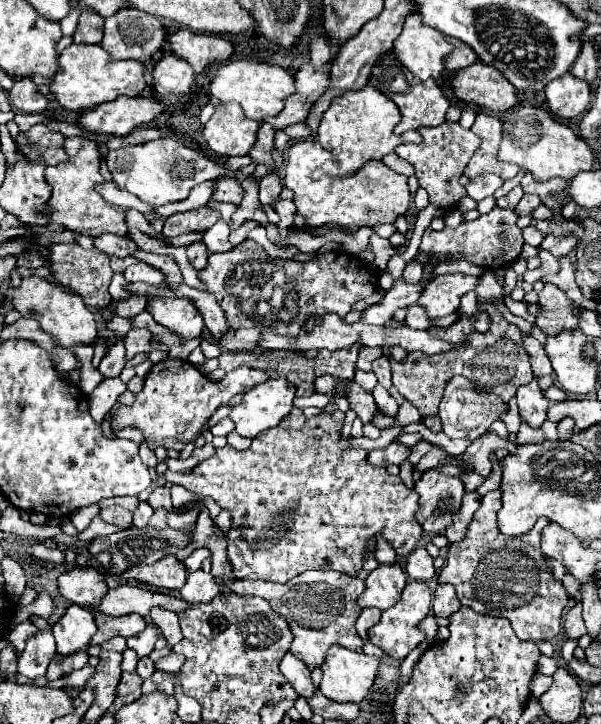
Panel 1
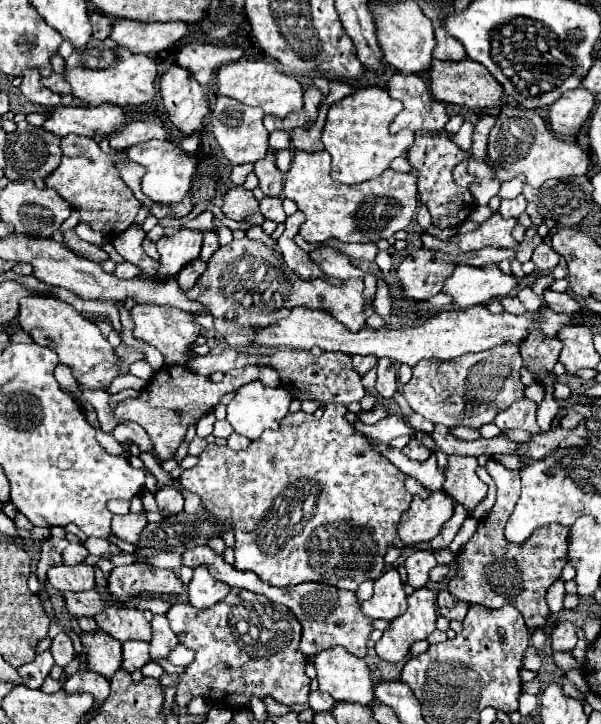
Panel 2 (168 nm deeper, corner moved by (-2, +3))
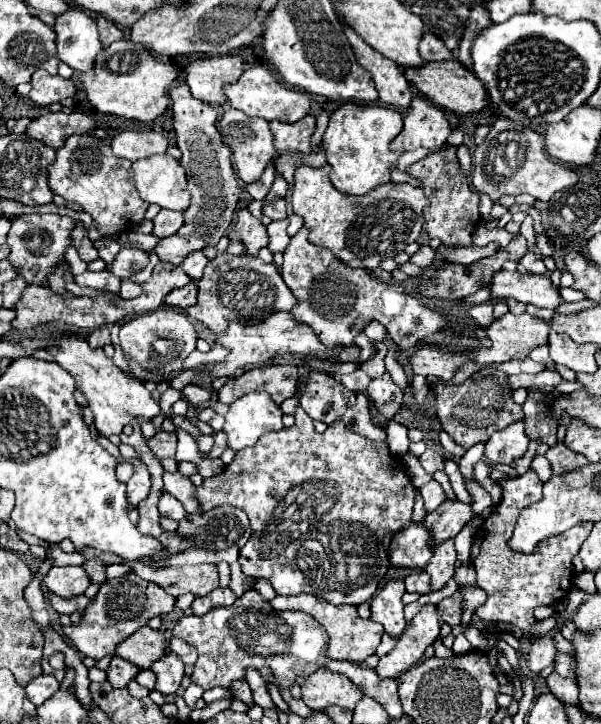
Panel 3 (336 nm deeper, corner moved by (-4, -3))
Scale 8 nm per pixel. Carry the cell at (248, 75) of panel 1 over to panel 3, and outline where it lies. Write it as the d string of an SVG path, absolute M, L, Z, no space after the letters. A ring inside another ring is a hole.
M255 65L255 67L245 69L243 75L239 77L239 81L227 83L223 87L223 91L225 91L231 107L235 107L235 109L239 109L251 117L263 117L267 121L277 119L281 123L297 123L299 119L303 119L309 113L309 107L311 107L307 93L297 91L297 89L287 87L285 83L277 81L273 77L273 73L263 65Z

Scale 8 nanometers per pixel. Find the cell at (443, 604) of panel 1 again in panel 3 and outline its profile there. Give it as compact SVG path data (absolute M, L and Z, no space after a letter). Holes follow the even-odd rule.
M459 591L447 599L443 599L441 603L437 603L437 609L443 617L443 621L451 627L457 627L461 625L461 613L463 613L463 607L461 607L461 597L459 597Z

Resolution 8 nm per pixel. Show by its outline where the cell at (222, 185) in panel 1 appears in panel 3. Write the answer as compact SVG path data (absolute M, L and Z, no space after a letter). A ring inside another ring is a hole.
M241 209L237 213L233 227L227 231L227 237L231 241L243 241L247 247L247 255L257 255L259 249L269 243L265 225L257 217L253 217L249 209Z

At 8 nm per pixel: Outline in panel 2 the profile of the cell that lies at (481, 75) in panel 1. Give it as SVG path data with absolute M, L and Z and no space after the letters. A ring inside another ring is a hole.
M433 59L431 69L429 69L429 79L431 79L431 93L437 101L455 103L455 105L471 107L471 109L477 109L477 107L485 109L485 107L501 105L503 89L499 87L497 79L493 79L493 75L489 75L489 71L485 67L481 67L481 63L477 63L477 61L463 59L463 61L443 63L443 61Z

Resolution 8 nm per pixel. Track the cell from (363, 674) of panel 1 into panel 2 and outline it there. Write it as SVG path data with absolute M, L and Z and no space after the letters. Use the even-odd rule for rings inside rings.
M333 647L313 657L319 691L327 691L335 701L369 705L373 701L373 681L363 659L349 655L343 647Z

